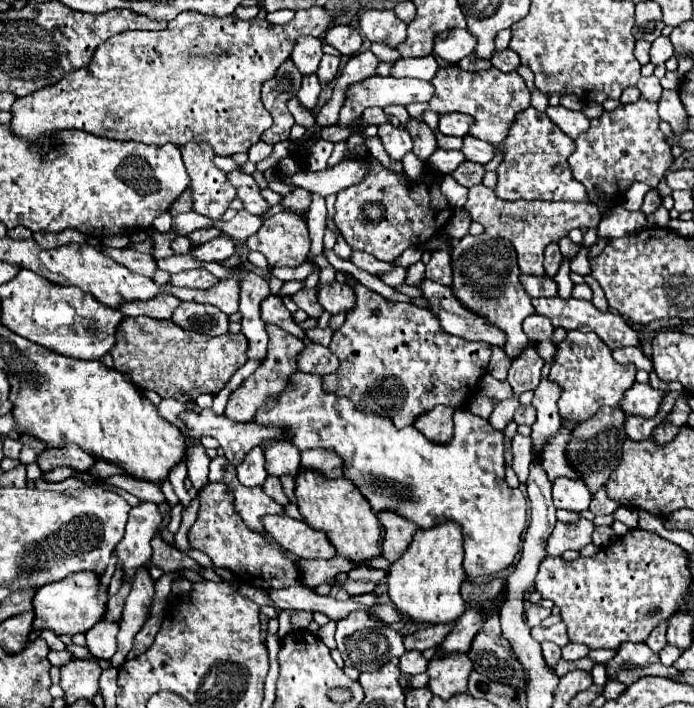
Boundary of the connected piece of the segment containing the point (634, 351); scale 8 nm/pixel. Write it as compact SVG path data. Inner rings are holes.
M626 346L626 348L616 348L612 350L612 356L616 362L620 360L626 360L626 362L632 362L636 368L640 370L646 370L646 372L652 372L652 362L642 354L640 348L634 348L634 346Z

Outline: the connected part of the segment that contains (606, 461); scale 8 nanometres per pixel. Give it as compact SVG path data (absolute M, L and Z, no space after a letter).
M602 408L598 414L594 414L590 420L578 424L574 428L574 438L568 448L568 456L572 466L582 474L582 480L594 494L602 484L606 484L608 476L614 472L614 468L620 462L622 456L622 444L628 438L626 432L622 430L626 422L626 412L622 408Z

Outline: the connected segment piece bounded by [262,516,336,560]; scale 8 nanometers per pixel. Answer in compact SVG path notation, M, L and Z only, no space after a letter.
M264 516L264 530L274 536L274 540L286 550L302 558L334 558L334 546L324 532L310 528L306 522L294 520L290 516Z

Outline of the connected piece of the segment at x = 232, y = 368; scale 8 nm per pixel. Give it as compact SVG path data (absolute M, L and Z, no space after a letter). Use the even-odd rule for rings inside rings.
M148 316L124 318L118 324L116 344L110 350L114 368L126 372L142 390L154 390L162 398L180 402L194 402L198 394L216 396L234 372L246 362L248 340L240 334L202 336L200 332L186 332L172 324L172 320L154 320Z

